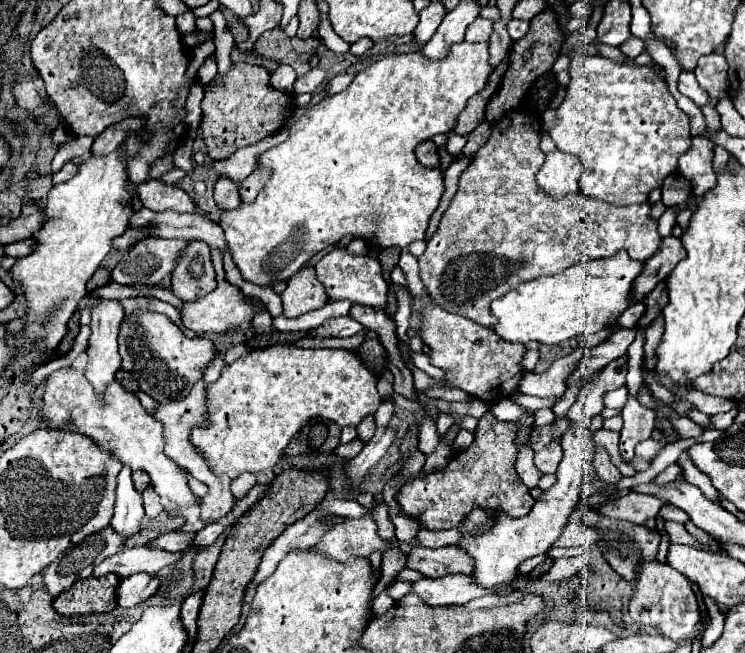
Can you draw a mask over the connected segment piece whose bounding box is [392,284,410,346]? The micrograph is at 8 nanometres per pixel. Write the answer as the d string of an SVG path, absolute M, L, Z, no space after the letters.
M392 284L396 296L398 296L398 312L396 312L396 328L398 328L398 338L408 346L408 336L406 330L410 328L410 310L408 310L408 290L400 290L400 286Z

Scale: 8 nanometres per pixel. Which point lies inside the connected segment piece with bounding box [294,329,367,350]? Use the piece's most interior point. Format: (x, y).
(351, 343)

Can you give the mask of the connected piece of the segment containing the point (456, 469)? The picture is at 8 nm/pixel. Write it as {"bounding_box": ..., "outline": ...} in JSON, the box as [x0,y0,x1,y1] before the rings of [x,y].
{"bounding_box":[396,412,534,530],"outline":[[[486,412],[478,420],[478,430],[470,448],[456,454],[444,470],[406,482],[400,488],[396,502],[402,514],[418,520],[428,530],[456,528],[458,522],[476,506],[484,506],[488,510],[502,510],[512,518],[526,516],[534,504],[534,498],[514,470],[518,454],[514,438],[514,422],[500,422],[490,412]]]}

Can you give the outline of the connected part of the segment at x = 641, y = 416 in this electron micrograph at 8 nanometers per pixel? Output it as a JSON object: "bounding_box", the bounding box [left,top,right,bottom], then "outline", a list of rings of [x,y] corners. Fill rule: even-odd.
{"bounding_box":[620,394,656,462],"outline":[[[628,394],[628,402],[622,410],[622,418],[624,418],[624,426],[620,430],[620,454],[628,462],[634,458],[634,446],[650,438],[654,430],[656,414],[654,410],[640,406],[640,402],[632,398],[632,394]]]}

